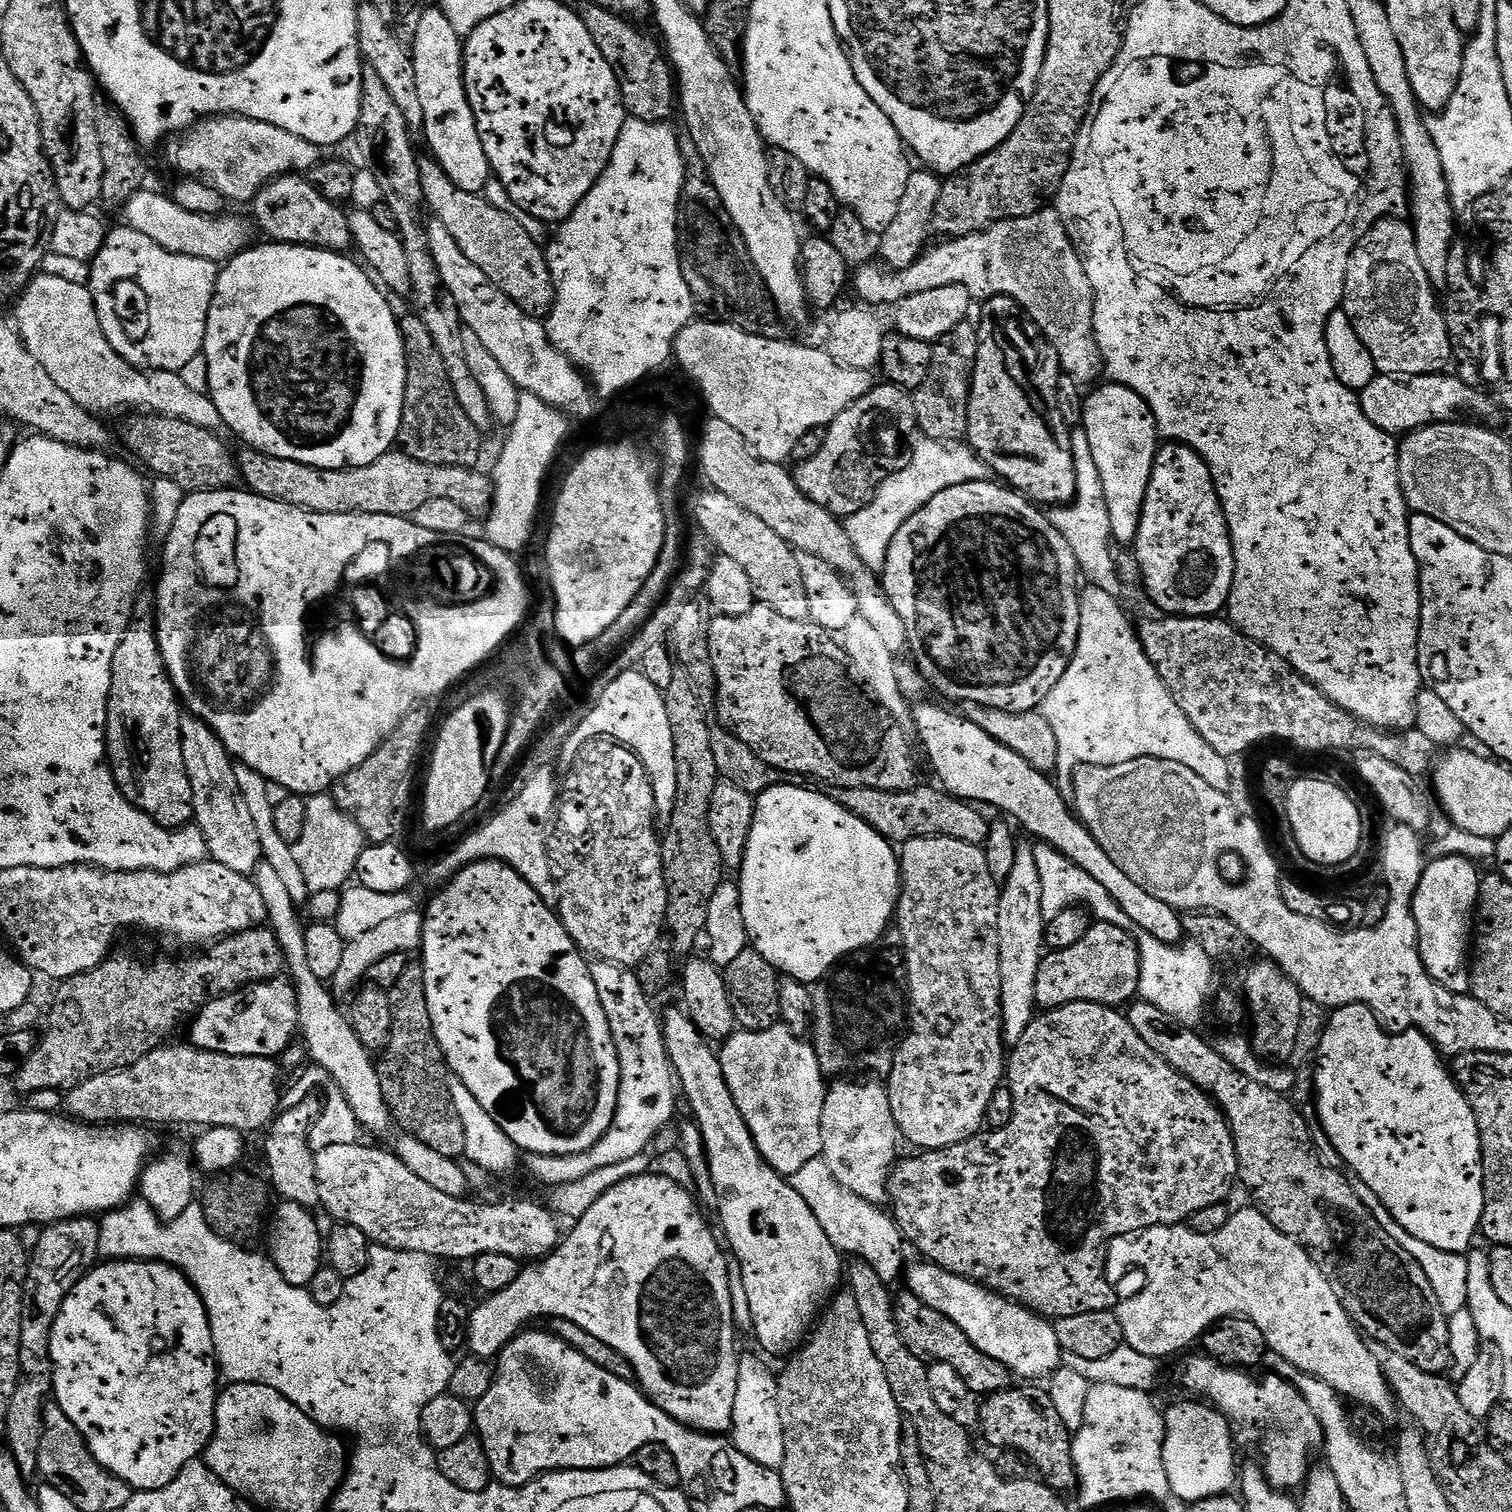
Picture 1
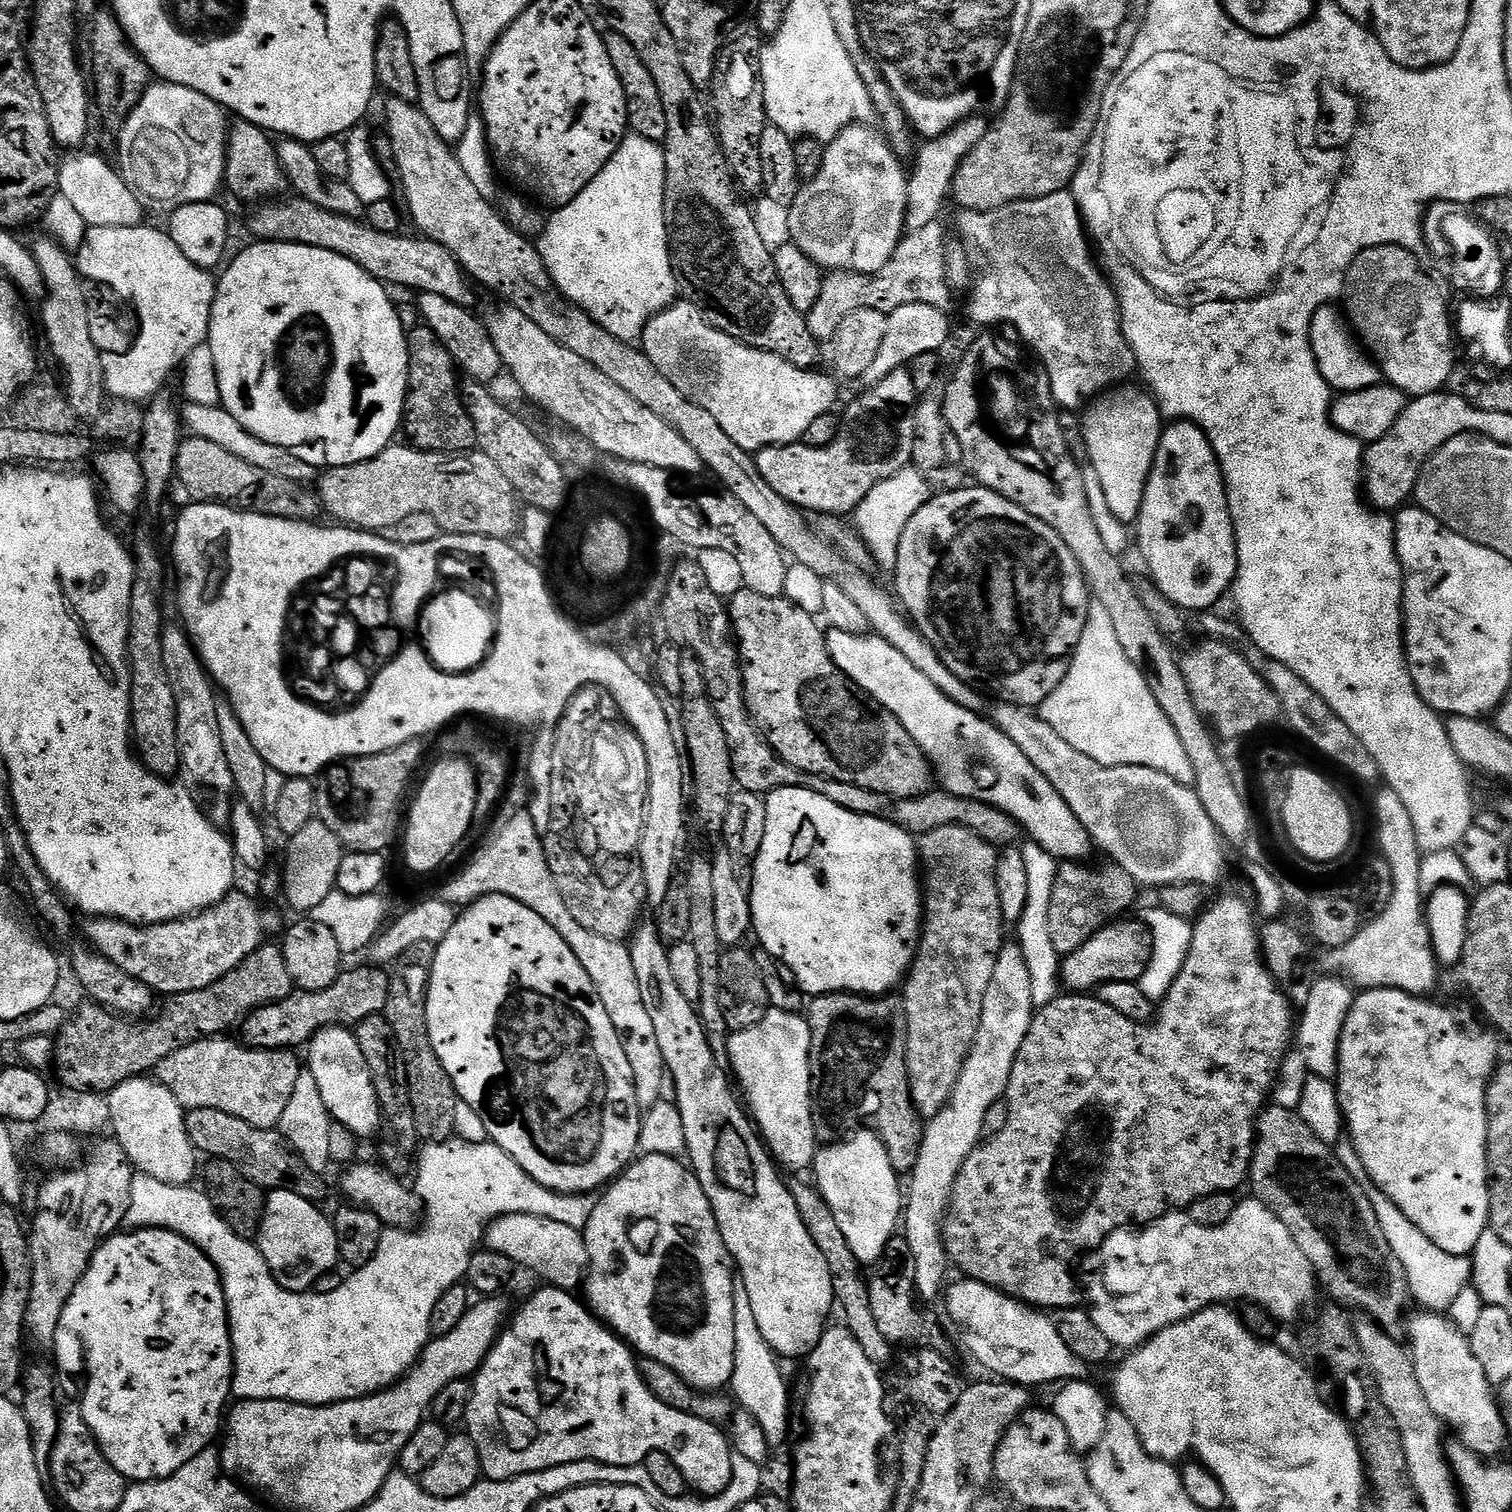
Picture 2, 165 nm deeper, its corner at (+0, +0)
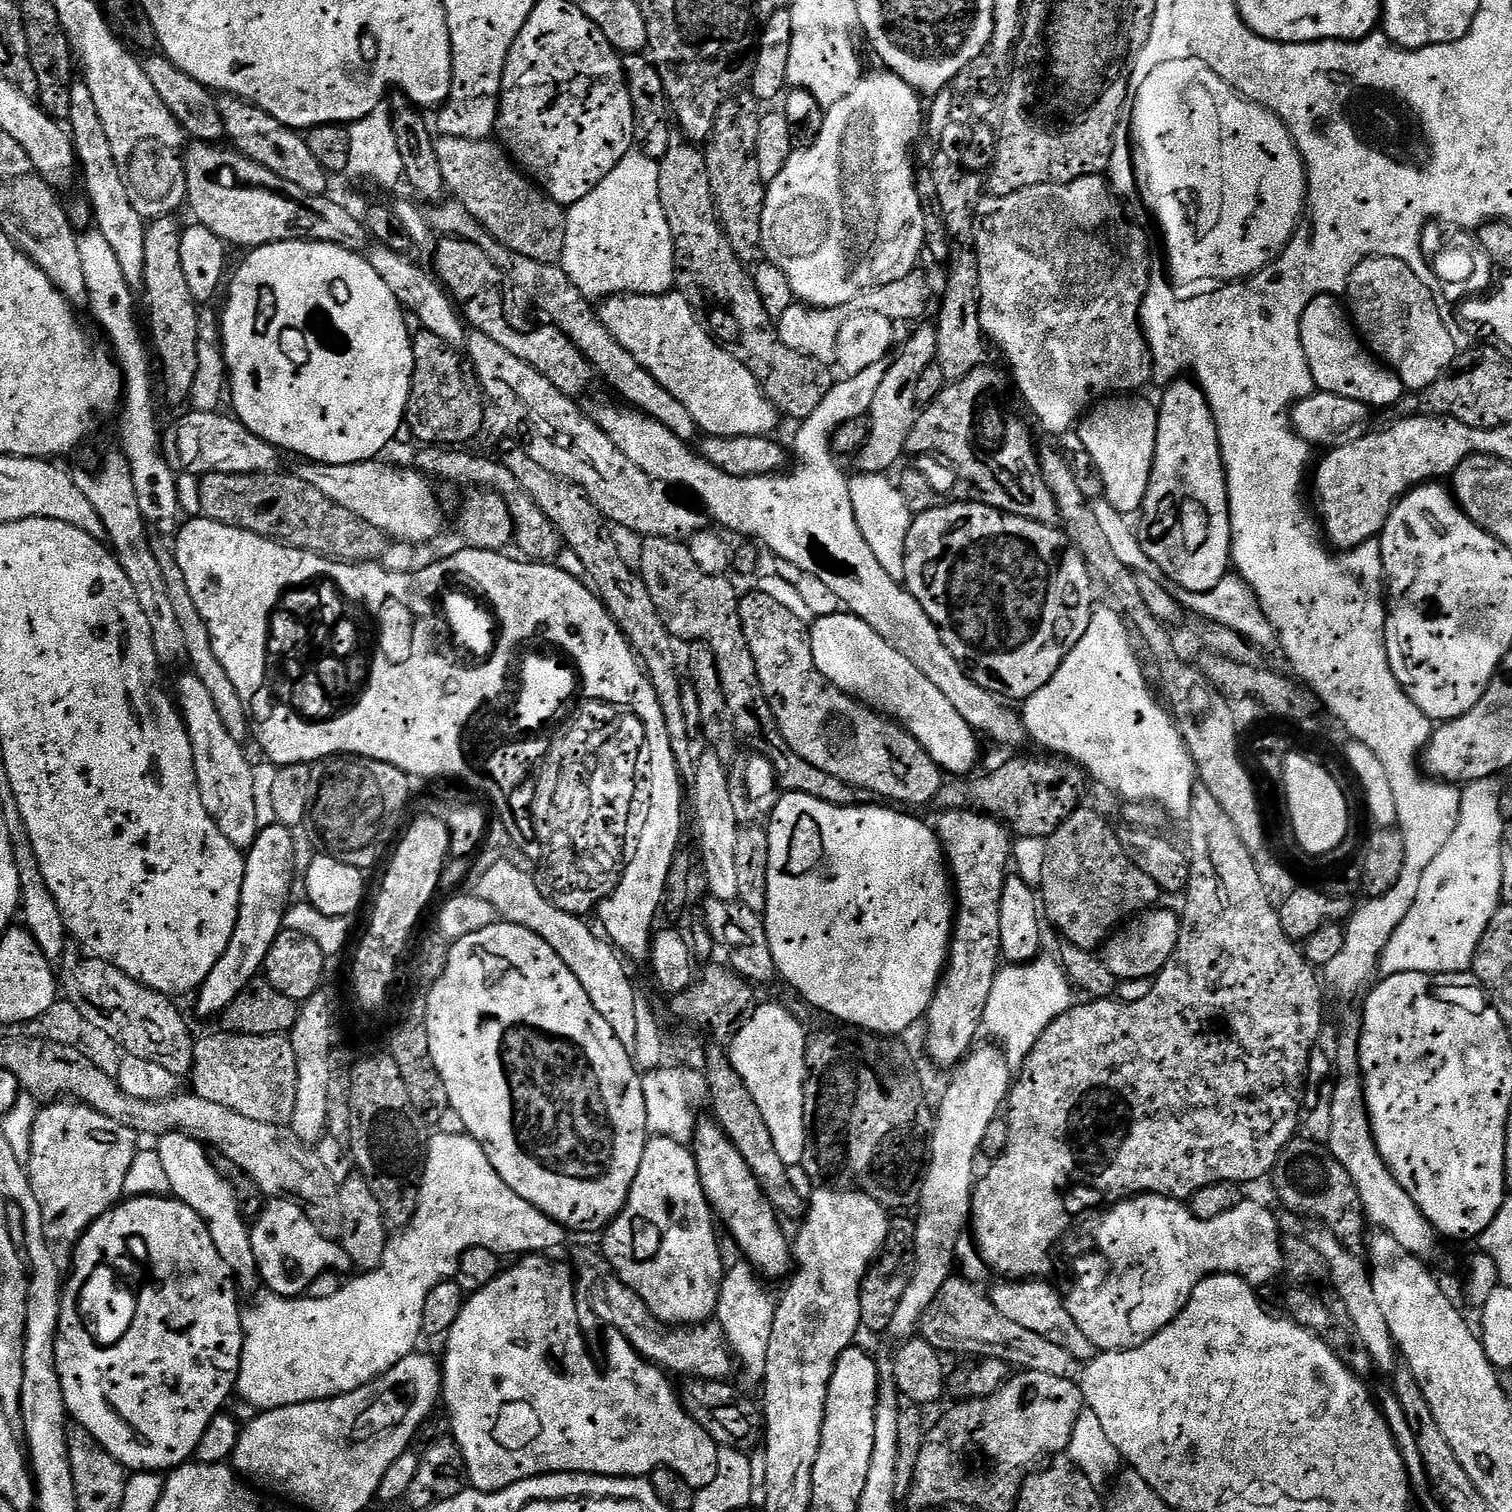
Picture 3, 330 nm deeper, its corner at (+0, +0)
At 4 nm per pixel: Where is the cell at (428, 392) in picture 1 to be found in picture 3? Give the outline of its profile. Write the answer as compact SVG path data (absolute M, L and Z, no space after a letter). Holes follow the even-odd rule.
M420 330L412 336L412 353L414 354L414 370L412 371L412 385L410 386L410 394L408 395L408 405L404 411L404 424L406 428L412 431L412 436L416 440L421 440L424 446L464 446L467 440L472 440L484 428L484 404L486 405L486 397L480 387L480 379L476 376L476 370L466 359L465 353L458 348L450 347L446 342L442 342L442 338L438 338L438 334L430 334L429 332Z

